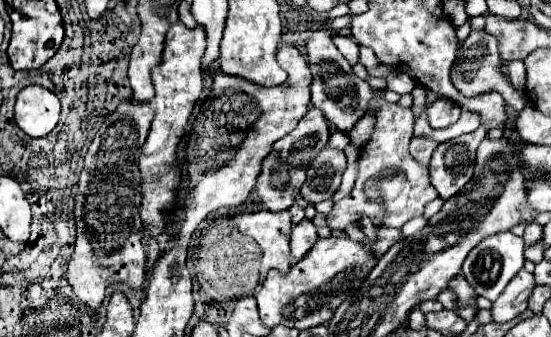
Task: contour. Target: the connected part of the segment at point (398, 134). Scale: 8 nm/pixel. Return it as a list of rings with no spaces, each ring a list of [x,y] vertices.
[[[375,91],[375,97],[371,99],[367,111],[375,117],[373,133],[369,143],[365,143],[361,149],[357,161],[359,175],[355,179],[351,193],[337,201],[333,209],[327,213],[329,229],[345,231],[351,223],[359,225],[363,217],[367,217],[375,227],[403,227],[409,219],[423,215],[425,203],[437,197],[435,187],[429,183],[427,167],[413,161],[407,151],[413,131],[411,111],[395,103],[387,103],[381,97],[381,91]]]

